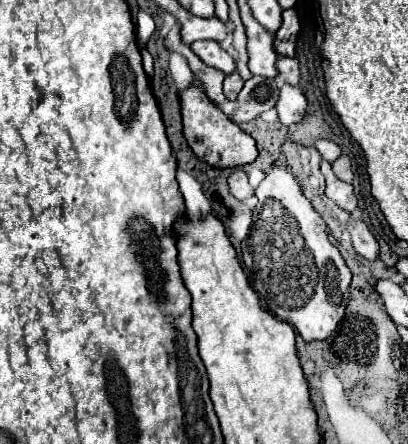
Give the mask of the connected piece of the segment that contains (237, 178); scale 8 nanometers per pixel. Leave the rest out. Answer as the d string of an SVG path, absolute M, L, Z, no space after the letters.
M242 168L232 170L232 174L228 178L228 186L230 186L232 196L236 196L238 200L246 200L246 198L250 198L254 194L254 188L250 186L248 176L246 176L246 172Z

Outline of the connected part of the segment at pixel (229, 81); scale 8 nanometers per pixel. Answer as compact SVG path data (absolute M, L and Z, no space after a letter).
M238 72L228 74L226 80L224 80L224 94L226 94L226 98L228 100L236 100L238 94L240 94L240 90L242 90L242 86L244 86L244 80L240 80Z

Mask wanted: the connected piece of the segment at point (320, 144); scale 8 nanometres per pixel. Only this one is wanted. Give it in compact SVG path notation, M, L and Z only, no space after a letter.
M320 138L320 140L316 140L314 146L316 146L318 152L322 154L322 158L328 160L328 162L334 162L334 160L342 154L340 146L338 146L336 142L332 142L332 140L324 140L324 138Z

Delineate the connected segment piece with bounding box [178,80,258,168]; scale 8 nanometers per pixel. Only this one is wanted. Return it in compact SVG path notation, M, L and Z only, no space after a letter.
M194 80L188 88L180 90L178 96L184 120L184 138L188 140L188 146L200 160L216 168L234 168L244 166L258 156L254 138L248 136L238 124L228 120L228 116L204 96L204 88L200 88L198 80Z

